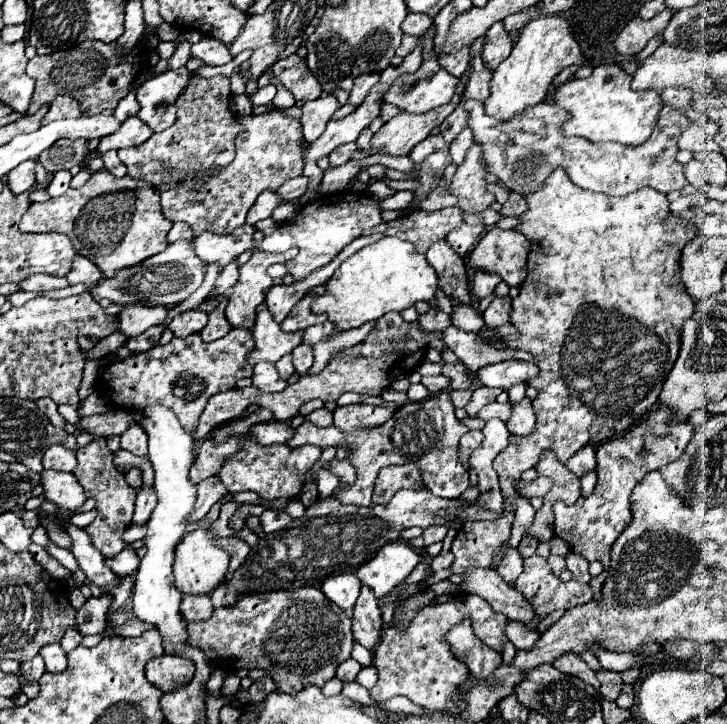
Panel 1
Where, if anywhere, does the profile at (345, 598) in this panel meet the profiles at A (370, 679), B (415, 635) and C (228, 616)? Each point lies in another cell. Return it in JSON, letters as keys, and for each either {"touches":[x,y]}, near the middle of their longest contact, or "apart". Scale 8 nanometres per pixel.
{"A":"apart","B":"apart","C":{"touches":[332,601]}}

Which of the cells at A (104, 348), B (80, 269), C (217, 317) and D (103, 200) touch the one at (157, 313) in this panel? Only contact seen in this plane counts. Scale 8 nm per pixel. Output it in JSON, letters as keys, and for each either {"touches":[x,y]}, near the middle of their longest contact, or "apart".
{"A":{"touches":[122,333]},"B":"apart","C":"apart","D":"apart"}

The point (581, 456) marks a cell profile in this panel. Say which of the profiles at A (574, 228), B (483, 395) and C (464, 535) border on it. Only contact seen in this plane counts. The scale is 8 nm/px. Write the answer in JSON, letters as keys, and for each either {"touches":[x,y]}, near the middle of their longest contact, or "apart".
{"A":{"touches":[579,450]},"B":"apart","C":"apart"}

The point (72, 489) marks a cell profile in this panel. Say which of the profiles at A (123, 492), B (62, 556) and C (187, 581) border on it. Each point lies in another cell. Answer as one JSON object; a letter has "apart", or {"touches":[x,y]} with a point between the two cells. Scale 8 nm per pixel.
{"A":{"touches":[80,483]},"B":"apart","C":"apart"}

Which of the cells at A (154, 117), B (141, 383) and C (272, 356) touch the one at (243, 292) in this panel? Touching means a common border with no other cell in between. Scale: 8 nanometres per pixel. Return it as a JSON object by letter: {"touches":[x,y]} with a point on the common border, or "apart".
{"A":"apart","B":{"touches":[242,328]},"C":{"touches":[253,322]}}

